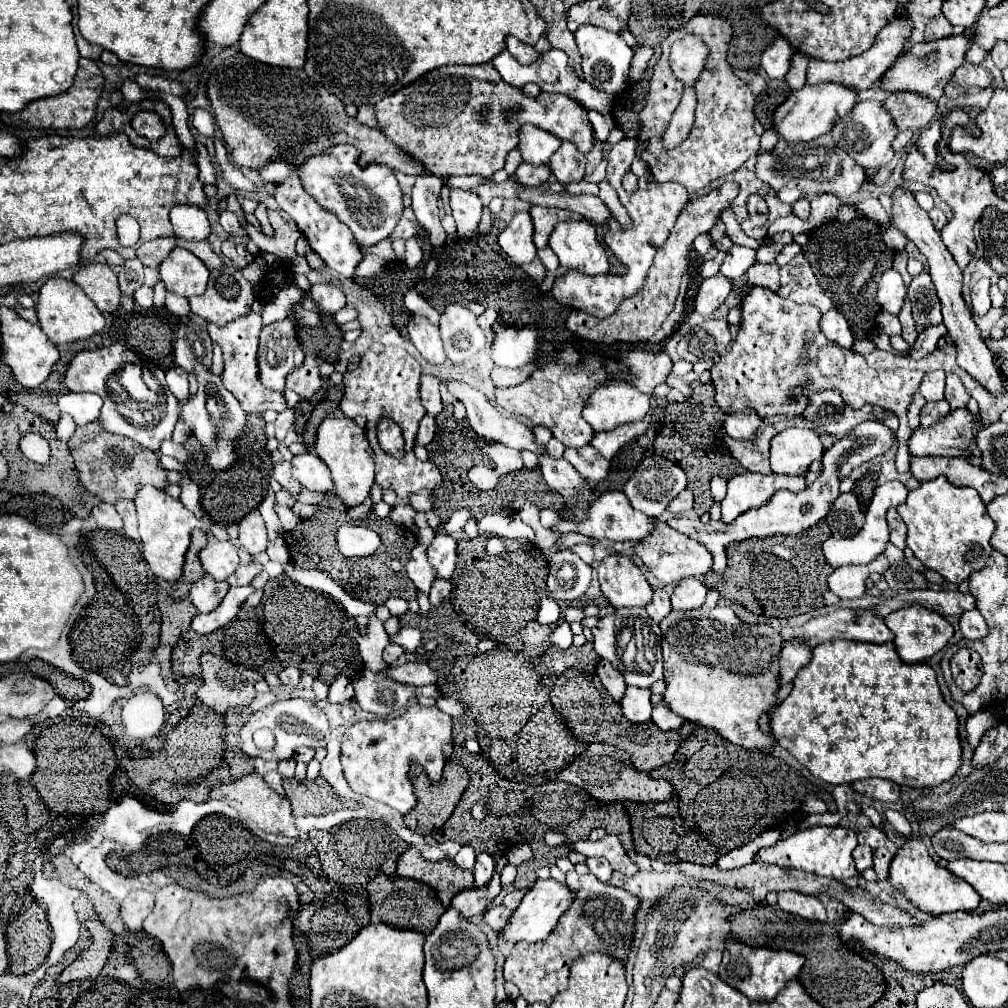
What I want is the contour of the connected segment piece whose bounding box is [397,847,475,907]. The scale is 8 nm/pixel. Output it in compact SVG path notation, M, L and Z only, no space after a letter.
M407 849L399 861L397 861L397 875L399 877L411 877L417 881L427 883L433 887L445 907L449 907L451 899L465 891L471 889L473 883L473 871L469 869L459 869L455 861L443 859L437 863L425 861L417 849Z

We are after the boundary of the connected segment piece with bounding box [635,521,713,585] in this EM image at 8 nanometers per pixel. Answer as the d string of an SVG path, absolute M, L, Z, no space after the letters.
M657 521L657 531L653 531L653 535L649 535L649 539L643 539L637 547L635 547L637 555L643 559L643 563L647 565L647 569L663 583L663 585L675 585L685 577L697 577L697 575L705 575L711 571L713 565L713 557L711 553L697 541L673 531L669 525L659 523Z

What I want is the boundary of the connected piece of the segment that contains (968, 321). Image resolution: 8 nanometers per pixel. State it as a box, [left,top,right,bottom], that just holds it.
[891,185,1003,393]

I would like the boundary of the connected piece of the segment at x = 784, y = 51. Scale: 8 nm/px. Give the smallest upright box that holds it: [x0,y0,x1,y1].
[761,37,795,79]

